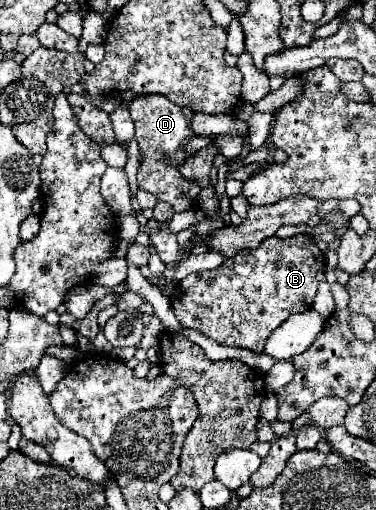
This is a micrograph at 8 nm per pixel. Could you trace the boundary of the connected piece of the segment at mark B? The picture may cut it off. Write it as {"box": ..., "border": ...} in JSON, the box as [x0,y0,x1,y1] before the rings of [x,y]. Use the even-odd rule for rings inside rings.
{"box":[170,235,326,353],"border":[[[294,235],[288,239],[268,237],[256,251],[234,255],[232,259],[226,259],[220,267],[212,271],[188,275],[174,287],[170,295],[170,305],[176,319],[184,327],[192,327],[204,333],[206,337],[218,341],[220,345],[242,347],[254,353],[262,353],[266,339],[276,327],[280,327],[292,313],[304,313],[312,309],[318,283],[326,281],[324,271],[326,271],[326,257],[310,235]]]}

